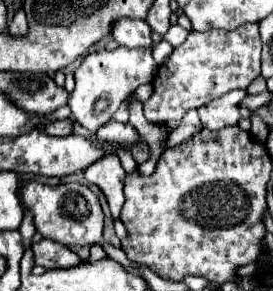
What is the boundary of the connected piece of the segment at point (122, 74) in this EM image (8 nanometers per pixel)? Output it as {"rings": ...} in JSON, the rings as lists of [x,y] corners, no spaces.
{"rings":[[[124,48],[116,50],[98,50],[84,58],[84,62],[74,72],[76,88],[70,94],[68,106],[72,110],[72,118],[78,120],[86,130],[96,132],[108,120],[112,120],[118,106],[134,92],[138,86],[154,80],[158,64],[152,58],[152,48]]]}

